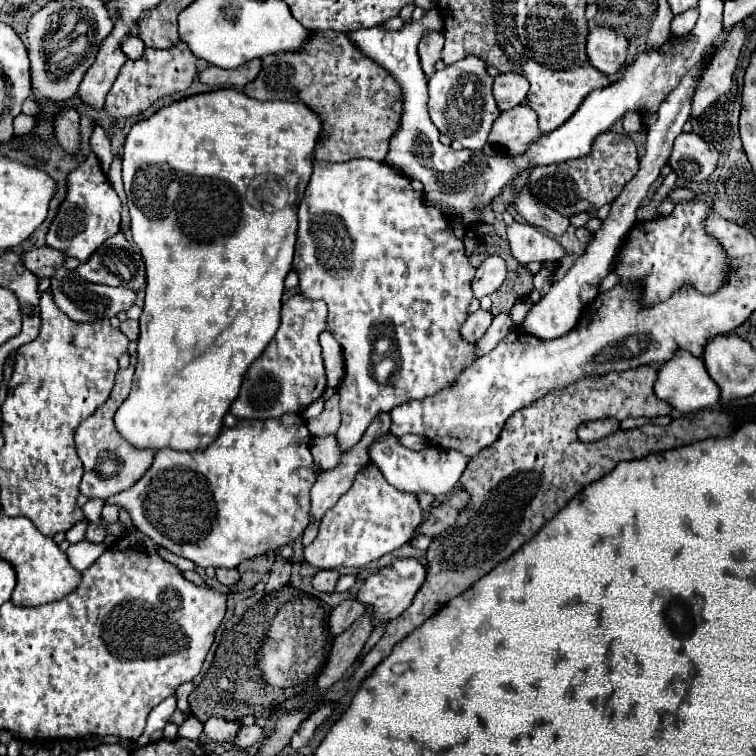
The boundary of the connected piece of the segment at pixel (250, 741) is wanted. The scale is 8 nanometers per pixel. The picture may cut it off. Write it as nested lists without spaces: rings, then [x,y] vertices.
[[[252,724],[252,726],[242,726],[236,734],[236,738],[230,740],[230,744],[240,746],[240,748],[250,748],[250,746],[262,742],[262,738],[264,738],[264,730],[256,724]]]

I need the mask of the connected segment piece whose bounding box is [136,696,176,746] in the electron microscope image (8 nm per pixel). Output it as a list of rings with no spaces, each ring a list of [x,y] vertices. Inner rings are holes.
[[[174,696],[166,698],[164,702],[160,702],[160,704],[150,712],[146,730],[144,730],[144,734],[136,740],[136,746],[144,746],[146,742],[150,742],[150,734],[156,732],[156,730],[160,730],[160,728],[164,728],[164,726],[170,722],[170,716],[172,716],[174,710],[176,710],[176,698],[174,698]]]

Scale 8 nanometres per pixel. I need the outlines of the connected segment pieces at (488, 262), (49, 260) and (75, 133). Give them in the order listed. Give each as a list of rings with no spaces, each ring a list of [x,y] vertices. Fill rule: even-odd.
[[[488,256],[476,270],[476,276],[472,282],[474,298],[480,300],[482,296],[490,296],[494,290],[498,290],[504,278],[506,278],[506,262],[498,256]]]
[[[50,246],[30,248],[28,252],[22,254],[24,266],[38,278],[50,278],[50,274],[54,274],[54,270],[60,268],[64,264],[64,260],[66,260],[66,256]]]
[[[62,108],[62,112],[56,116],[56,138],[66,154],[76,156],[80,152],[80,116],[74,108]]]

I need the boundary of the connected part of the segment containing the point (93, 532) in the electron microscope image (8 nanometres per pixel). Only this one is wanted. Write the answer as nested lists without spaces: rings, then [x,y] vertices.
[[[90,522],[90,524],[88,524],[88,532],[86,532],[86,540],[98,544],[98,542],[104,542],[104,538],[106,538],[106,530],[104,530],[100,524]]]

